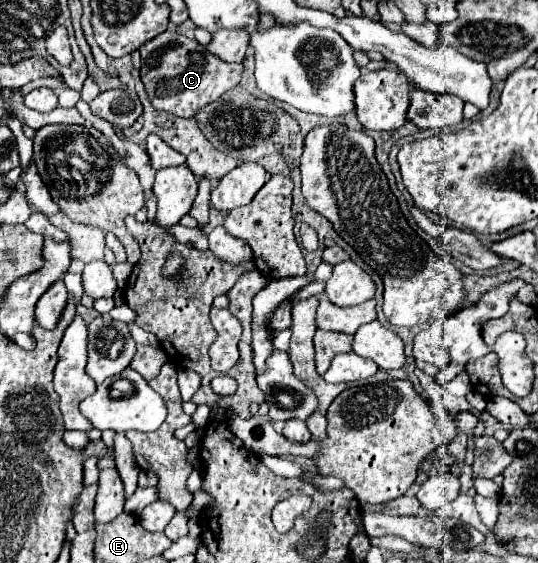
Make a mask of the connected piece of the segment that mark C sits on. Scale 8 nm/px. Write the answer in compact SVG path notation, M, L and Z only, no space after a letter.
M164 31L162 35L146 41L140 47L140 55L142 83L150 103L154 109L172 113L176 117L196 117L202 105L210 105L220 95L236 87L244 69L242 63L218 61L218 57L214 57L214 53L210 53L204 45L198 45L198 41L170 31Z

